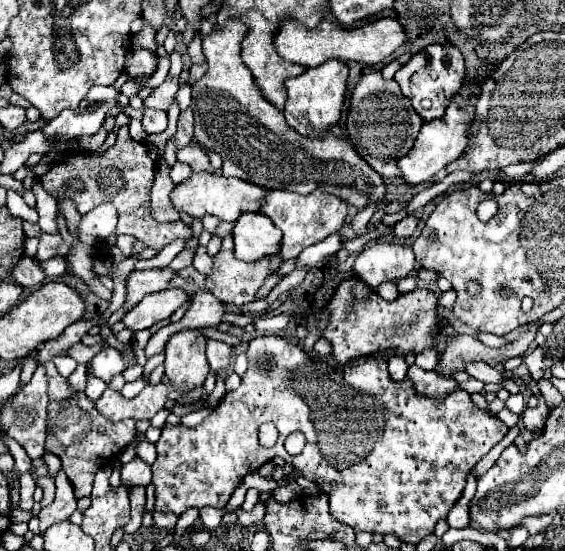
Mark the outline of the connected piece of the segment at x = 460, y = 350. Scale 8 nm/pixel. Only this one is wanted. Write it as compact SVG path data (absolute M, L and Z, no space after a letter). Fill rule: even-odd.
M538 329L526 331L520 339L508 343L506 347L494 349L486 347L480 339L470 337L470 335L460 335L460 337L450 337L446 345L446 353L440 355L440 361L436 365L436 373L444 377L452 377L456 371L464 371L466 363L472 361L486 361L492 367L498 367L504 359L524 355L526 349L534 343L534 335Z

